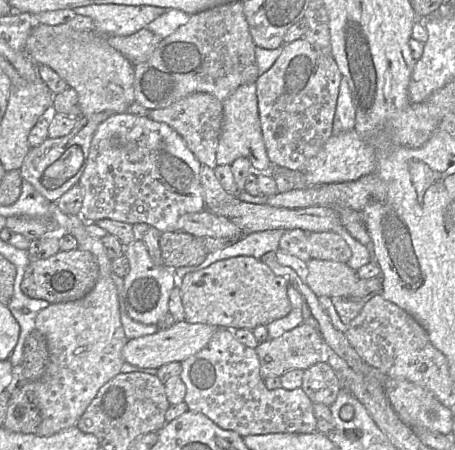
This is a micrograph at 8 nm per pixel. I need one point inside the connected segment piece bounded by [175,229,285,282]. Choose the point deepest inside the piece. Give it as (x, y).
(256, 244)

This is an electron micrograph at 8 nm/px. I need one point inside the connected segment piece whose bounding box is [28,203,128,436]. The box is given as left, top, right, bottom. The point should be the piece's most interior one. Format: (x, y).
(85, 338)

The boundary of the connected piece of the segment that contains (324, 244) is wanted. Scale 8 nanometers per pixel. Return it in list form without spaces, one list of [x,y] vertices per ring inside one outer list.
[[[335,232],[308,233],[308,242],[311,259],[346,263],[351,257],[351,249]]]

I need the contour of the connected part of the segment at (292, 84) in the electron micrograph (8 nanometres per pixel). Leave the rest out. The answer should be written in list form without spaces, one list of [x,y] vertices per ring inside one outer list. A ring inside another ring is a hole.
[[[304,38],[281,46],[282,51],[272,67],[256,80],[256,95],[262,136],[273,166],[303,171],[333,135],[333,119],[342,74],[332,54],[315,49]]]

